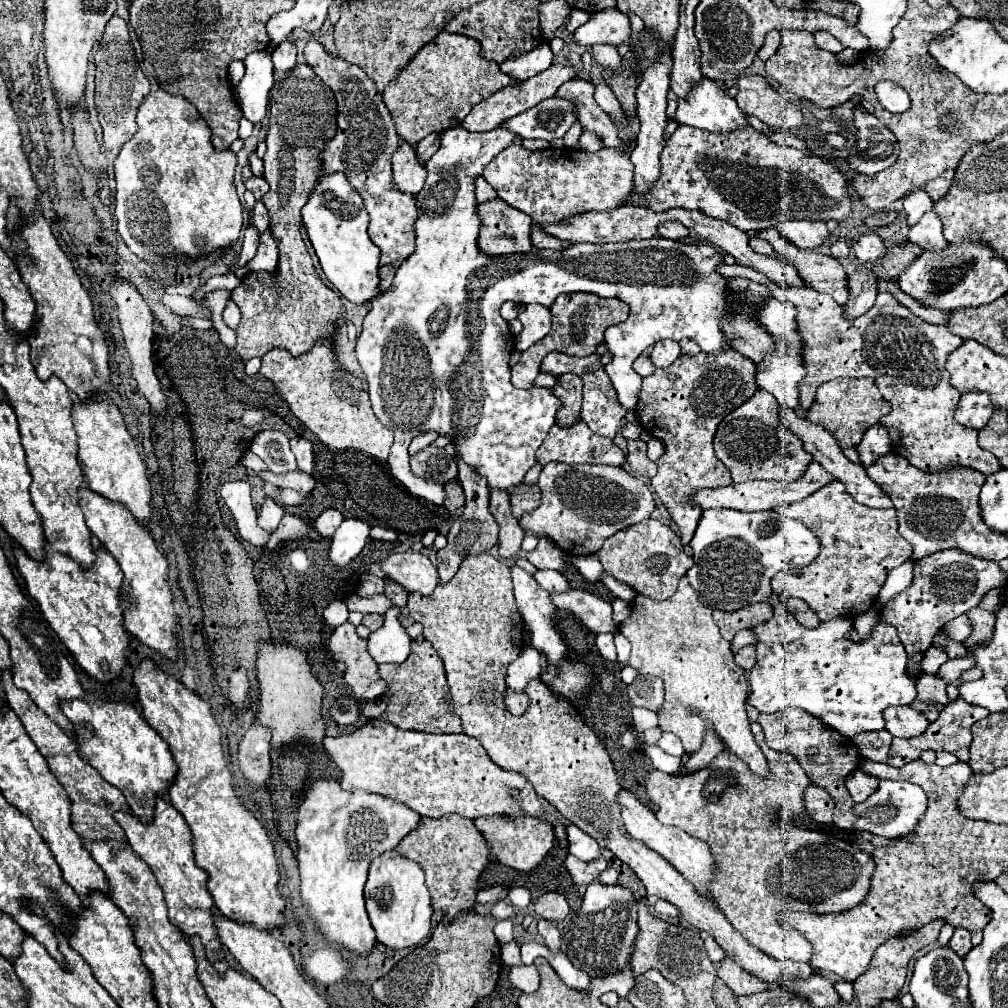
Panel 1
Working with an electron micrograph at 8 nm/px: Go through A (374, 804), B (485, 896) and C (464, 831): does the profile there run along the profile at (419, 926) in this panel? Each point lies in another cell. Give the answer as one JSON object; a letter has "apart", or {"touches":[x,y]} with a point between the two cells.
{"A":{"touches":[363,892]},"B":"apart","C":{"touches":[424,874]}}

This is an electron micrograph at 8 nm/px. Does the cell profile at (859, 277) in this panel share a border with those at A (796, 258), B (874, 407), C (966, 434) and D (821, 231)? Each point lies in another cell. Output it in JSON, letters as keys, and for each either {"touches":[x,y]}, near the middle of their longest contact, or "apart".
{"A":{"touches":[848,291]},"B":"apart","C":{"touches":[861,314]},"D":"apart"}

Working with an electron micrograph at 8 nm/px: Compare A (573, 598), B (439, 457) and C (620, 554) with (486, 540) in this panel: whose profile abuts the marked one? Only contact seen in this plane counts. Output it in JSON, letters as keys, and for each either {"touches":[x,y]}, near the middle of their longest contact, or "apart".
{"A":"apart","B":{"touches":[456,466]},"C":"apart"}

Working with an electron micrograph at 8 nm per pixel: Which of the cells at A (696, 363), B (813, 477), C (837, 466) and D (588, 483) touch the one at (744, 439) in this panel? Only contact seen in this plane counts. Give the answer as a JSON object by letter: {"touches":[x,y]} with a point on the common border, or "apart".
{"A":{"touches":[715,432]},"B":{"touches":[774,480]},"C":{"touches":[794,434]},"D":"apart"}

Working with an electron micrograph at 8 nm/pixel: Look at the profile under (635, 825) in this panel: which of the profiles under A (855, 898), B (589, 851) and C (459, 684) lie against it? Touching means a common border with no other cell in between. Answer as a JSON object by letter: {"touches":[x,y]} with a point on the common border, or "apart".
{"A":{"touches":[696,838]},"B":"apart","C":{"touches":[655,850]}}

